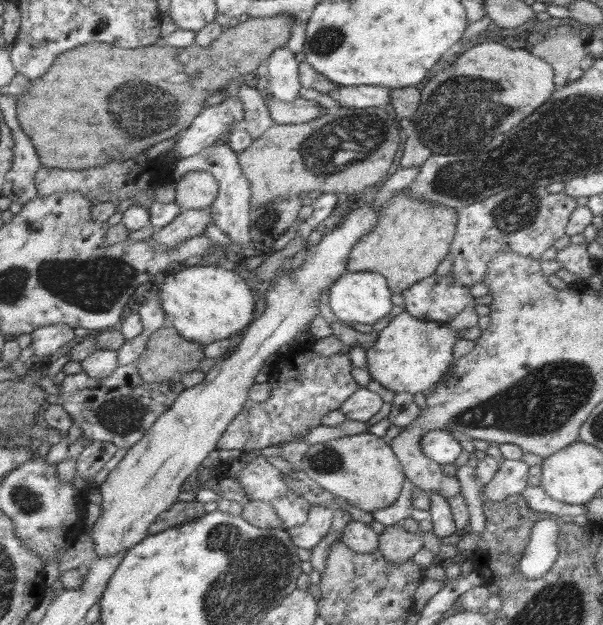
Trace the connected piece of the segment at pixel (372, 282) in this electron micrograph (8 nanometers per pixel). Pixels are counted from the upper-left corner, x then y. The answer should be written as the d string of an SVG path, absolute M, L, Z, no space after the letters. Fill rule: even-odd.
M348 271L331 288L330 306L338 320L344 323L376 324L378 320L393 314L397 305L392 302L392 296L396 293L391 289L387 276L379 272L352 272Z

